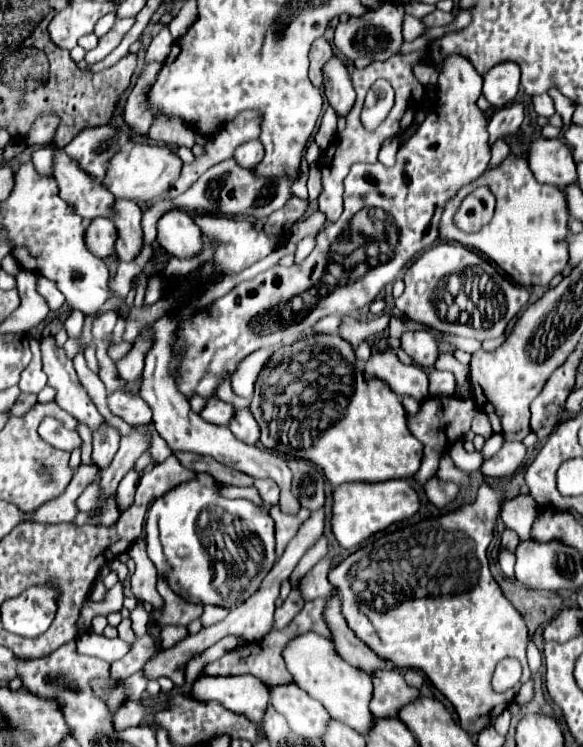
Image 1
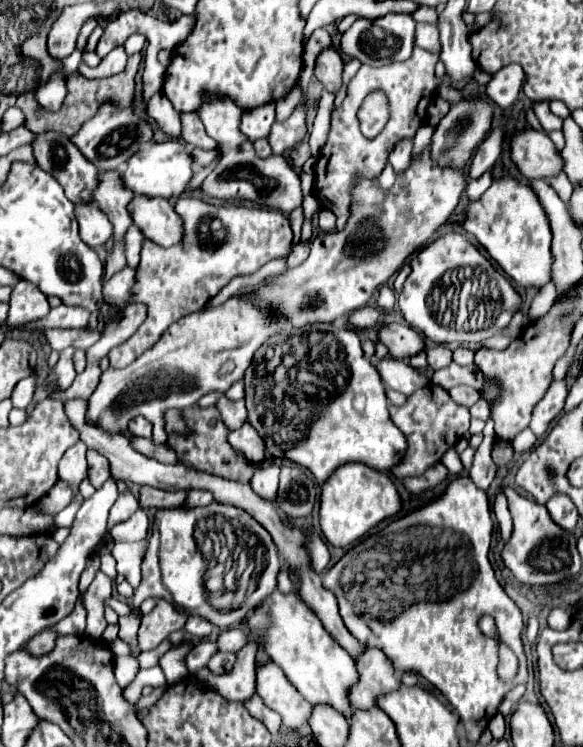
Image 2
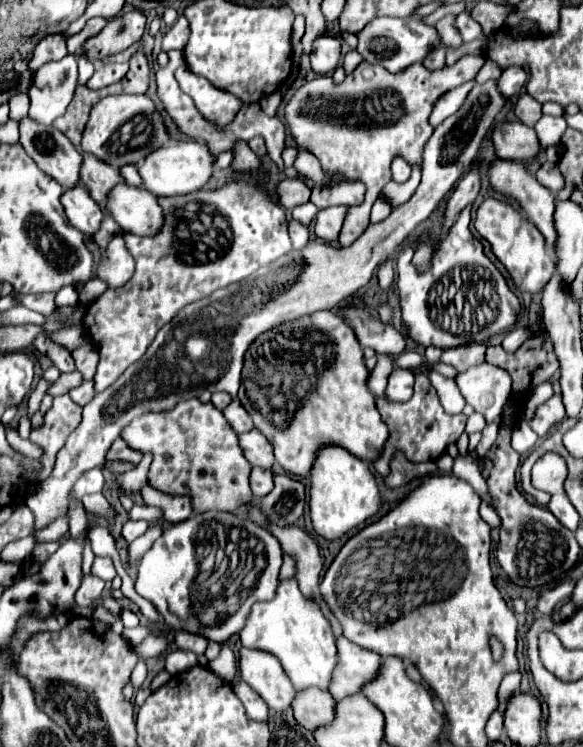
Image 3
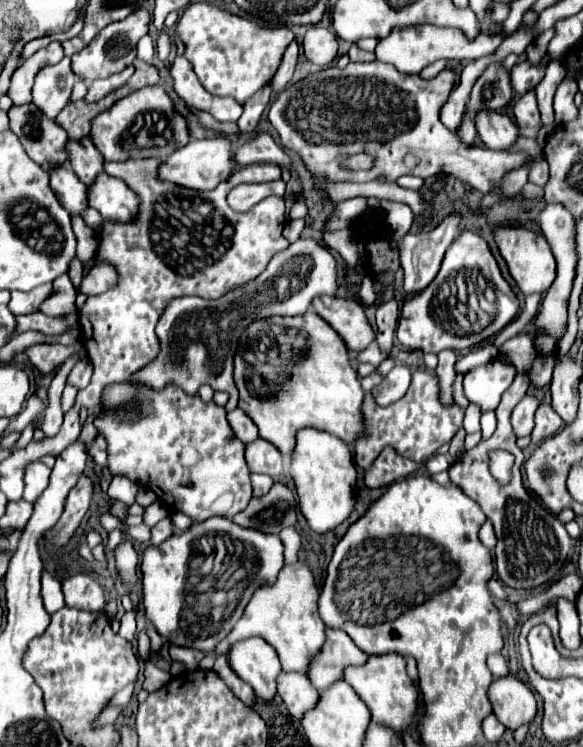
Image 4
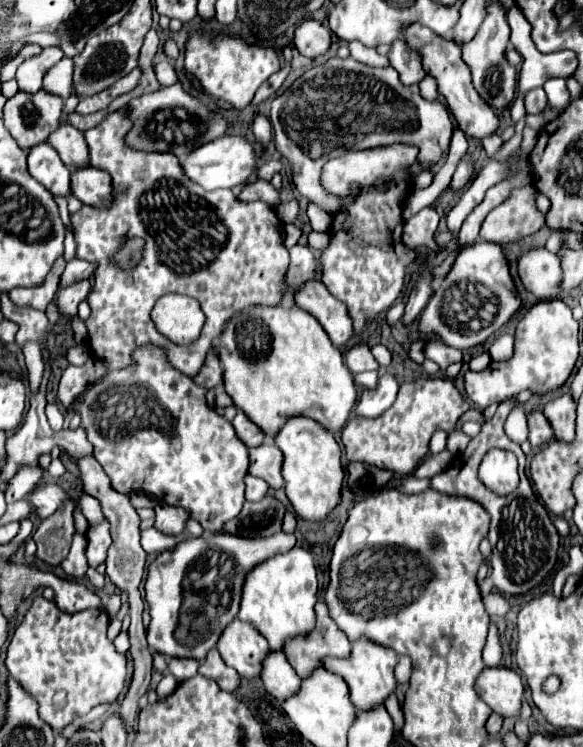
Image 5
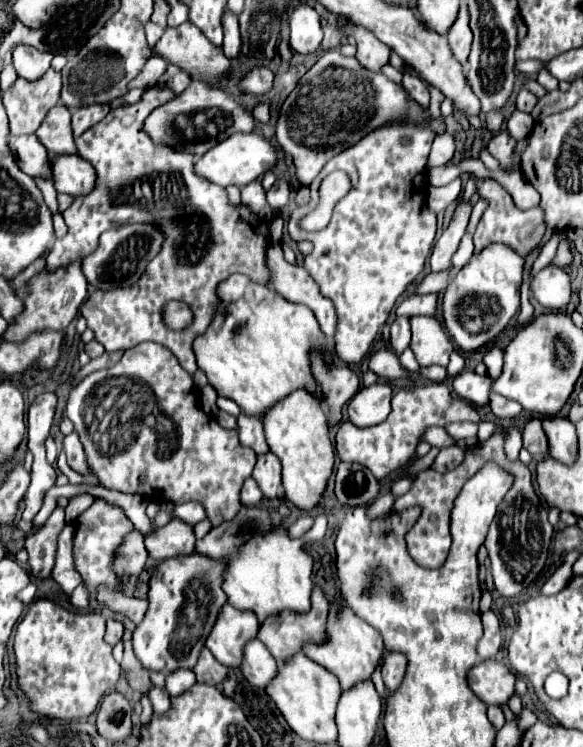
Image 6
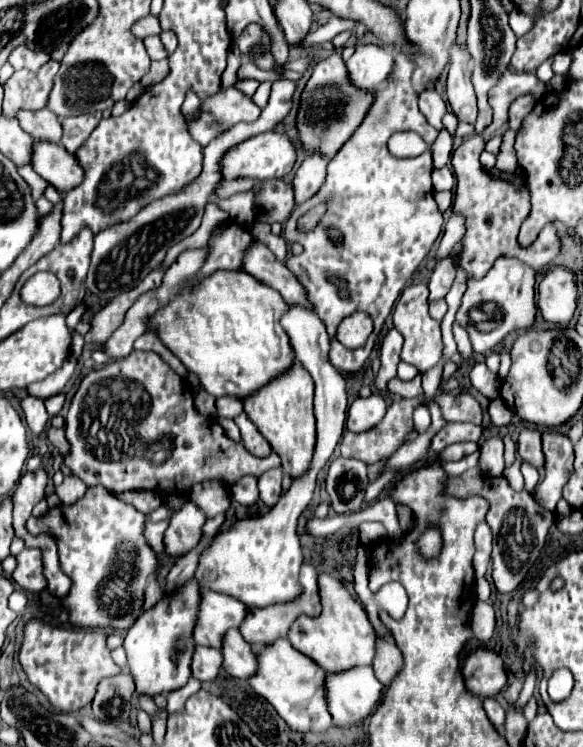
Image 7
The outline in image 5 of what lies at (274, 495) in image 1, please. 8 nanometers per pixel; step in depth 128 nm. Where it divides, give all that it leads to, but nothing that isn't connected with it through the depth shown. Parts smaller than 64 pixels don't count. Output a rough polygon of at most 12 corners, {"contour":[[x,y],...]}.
{"contour":[[246,478],[246,500],[258,502],[268,494],[260,478]]}

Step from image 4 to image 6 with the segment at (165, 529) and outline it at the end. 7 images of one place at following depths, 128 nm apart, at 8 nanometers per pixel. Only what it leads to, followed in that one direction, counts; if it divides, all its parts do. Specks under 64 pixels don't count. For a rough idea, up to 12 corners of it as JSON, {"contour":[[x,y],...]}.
{"contour":[[186,502],[174,508],[174,516],[188,524],[206,518],[200,502]]}

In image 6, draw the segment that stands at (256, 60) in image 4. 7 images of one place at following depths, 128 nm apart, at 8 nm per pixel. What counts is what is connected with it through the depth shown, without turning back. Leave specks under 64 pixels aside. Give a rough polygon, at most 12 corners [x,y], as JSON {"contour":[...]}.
{"contour":[[254,68],[242,78],[244,92],[262,94],[270,90],[268,68]]}

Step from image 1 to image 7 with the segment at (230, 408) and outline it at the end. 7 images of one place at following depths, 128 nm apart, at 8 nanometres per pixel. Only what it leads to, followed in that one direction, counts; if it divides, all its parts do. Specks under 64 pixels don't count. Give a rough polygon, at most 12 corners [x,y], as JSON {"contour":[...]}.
{"contour":[[242,412],[236,426],[244,448],[258,458],[272,452],[268,440]]}

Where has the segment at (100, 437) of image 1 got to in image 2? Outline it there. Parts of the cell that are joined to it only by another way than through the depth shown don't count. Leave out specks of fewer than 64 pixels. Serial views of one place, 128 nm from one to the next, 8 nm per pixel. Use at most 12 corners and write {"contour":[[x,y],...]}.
{"contour":[[88,450],[88,480],[100,488],[110,466],[96,450]]}

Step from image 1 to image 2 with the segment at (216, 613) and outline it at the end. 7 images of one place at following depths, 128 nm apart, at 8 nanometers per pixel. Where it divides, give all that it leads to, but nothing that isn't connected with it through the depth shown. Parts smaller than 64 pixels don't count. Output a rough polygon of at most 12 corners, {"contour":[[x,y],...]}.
{"contour":[[188,618],[184,630],[196,640],[206,640],[214,628],[204,620]]}

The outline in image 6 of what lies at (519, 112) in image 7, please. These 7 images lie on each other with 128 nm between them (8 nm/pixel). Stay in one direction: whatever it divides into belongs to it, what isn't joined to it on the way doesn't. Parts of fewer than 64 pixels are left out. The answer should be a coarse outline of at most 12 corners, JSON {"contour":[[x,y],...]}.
{"contour":[[524,90],[516,96],[516,110],[530,114],[538,98]]}

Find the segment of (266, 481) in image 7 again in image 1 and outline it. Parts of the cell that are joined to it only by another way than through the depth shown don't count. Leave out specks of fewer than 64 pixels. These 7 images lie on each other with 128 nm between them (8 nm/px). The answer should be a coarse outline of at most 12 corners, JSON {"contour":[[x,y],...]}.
{"contour":[[238,408],[228,428],[248,446],[260,438],[260,428],[248,408]]}

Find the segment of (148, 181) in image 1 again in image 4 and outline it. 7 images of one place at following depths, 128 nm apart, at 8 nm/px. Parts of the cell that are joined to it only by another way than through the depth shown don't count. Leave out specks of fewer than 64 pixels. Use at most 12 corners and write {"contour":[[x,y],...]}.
{"contour":[[228,138],[192,140],[160,168],[160,178],[192,190],[228,180]]}

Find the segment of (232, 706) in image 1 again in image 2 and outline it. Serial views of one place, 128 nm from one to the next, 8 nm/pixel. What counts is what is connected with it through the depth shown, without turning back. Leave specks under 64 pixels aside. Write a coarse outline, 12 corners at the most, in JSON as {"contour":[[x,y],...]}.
{"contour":[[256,644],[236,654],[230,674],[194,672],[228,700],[248,700],[256,692]]}

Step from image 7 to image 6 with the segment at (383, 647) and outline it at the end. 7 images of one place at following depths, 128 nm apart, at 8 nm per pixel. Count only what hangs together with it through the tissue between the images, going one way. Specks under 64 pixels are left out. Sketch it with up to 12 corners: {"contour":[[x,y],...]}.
{"contour":[[388,652],[382,680],[388,692],[396,690],[406,674],[408,658]]}

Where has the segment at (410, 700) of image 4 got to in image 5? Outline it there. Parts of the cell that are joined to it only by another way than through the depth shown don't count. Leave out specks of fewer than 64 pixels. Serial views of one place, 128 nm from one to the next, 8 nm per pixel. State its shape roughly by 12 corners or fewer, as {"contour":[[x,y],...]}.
{"contour":[[360,636],[350,656],[326,656],[358,710],[394,692],[398,654]]}

